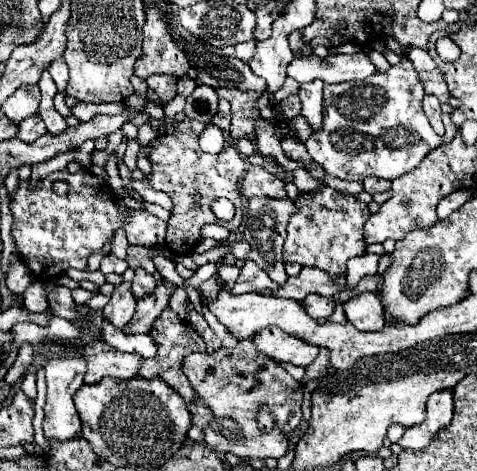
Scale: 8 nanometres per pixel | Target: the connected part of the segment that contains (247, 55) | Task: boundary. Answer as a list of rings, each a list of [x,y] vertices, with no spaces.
[[[249,40],[249,42],[241,42],[235,46],[235,56],[243,62],[249,62],[253,58],[253,52],[255,52],[255,42]]]

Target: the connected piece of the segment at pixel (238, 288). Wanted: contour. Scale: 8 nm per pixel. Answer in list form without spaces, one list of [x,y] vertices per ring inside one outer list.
[[[247,260],[245,266],[241,268],[241,274],[239,274],[235,286],[231,288],[231,294],[247,294],[247,292],[261,294],[263,290],[277,290],[277,286],[279,284],[269,280],[269,276],[261,268],[257,268],[257,264]]]

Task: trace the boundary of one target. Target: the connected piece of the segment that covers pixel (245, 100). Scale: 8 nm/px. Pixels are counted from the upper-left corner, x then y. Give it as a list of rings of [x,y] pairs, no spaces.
[[[215,88],[215,92],[231,102],[231,138],[247,138],[255,142],[255,120],[261,118],[261,112],[257,108],[261,92],[245,92],[235,88]]]

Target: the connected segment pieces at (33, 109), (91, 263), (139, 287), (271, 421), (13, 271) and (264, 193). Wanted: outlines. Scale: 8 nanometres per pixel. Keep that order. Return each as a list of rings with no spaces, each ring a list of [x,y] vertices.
[[[33,84],[33,86],[21,86],[21,88],[15,90],[15,94],[11,94],[5,100],[1,110],[7,114],[9,120],[19,124],[21,120],[37,114],[39,100],[41,100],[41,92],[39,92],[37,84]]]
[[[109,240],[104,246],[103,248],[101,248],[99,251],[97,251],[96,253],[93,253],[88,260],[88,264],[87,264],[87,271],[96,271],[99,269],[100,267],[100,263],[101,260],[103,259],[104,256],[108,255],[110,253],[111,250],[111,241]]]
[[[137,268],[135,278],[133,278],[131,284],[133,284],[133,296],[143,298],[143,296],[147,296],[147,294],[151,294],[155,290],[157,280],[149,272],[145,272],[143,268]]]
[[[261,406],[257,410],[257,426],[259,426],[259,430],[261,432],[271,432],[271,428],[275,426],[275,418],[273,418],[273,414],[269,412],[269,408],[265,408],[265,406]]]
[[[21,260],[13,262],[7,270],[7,286],[13,294],[21,296],[25,292],[25,288],[33,282],[33,274],[29,272],[29,268],[25,268],[25,264]]]
[[[257,165],[247,168],[241,180],[241,194],[243,198],[287,198],[285,184]]]

